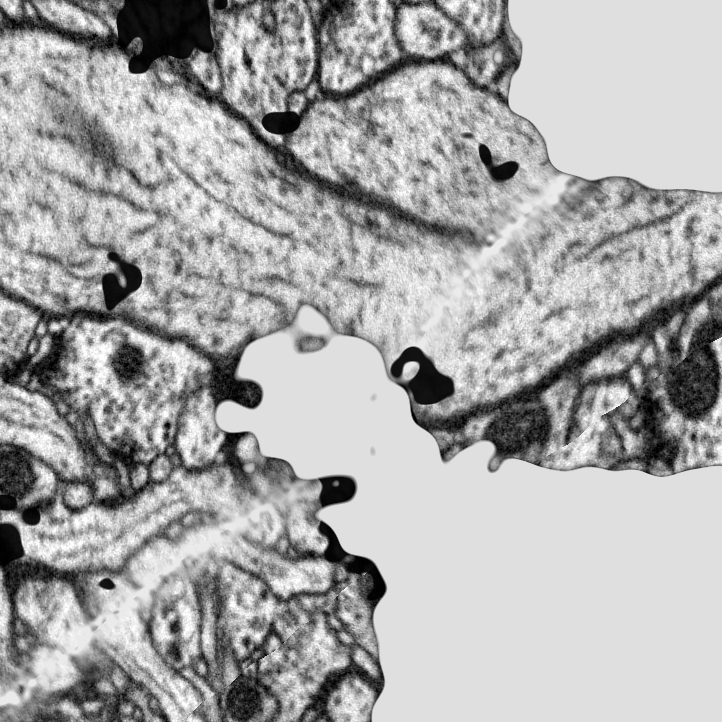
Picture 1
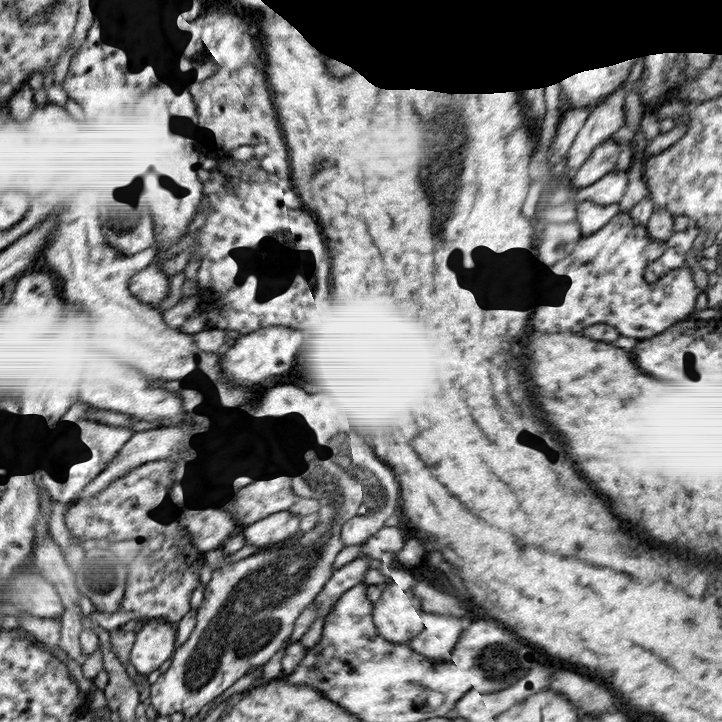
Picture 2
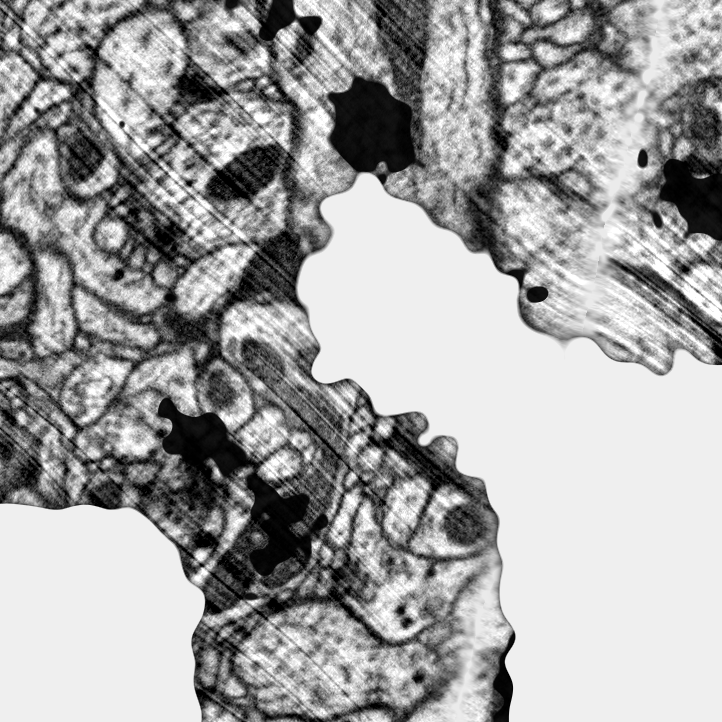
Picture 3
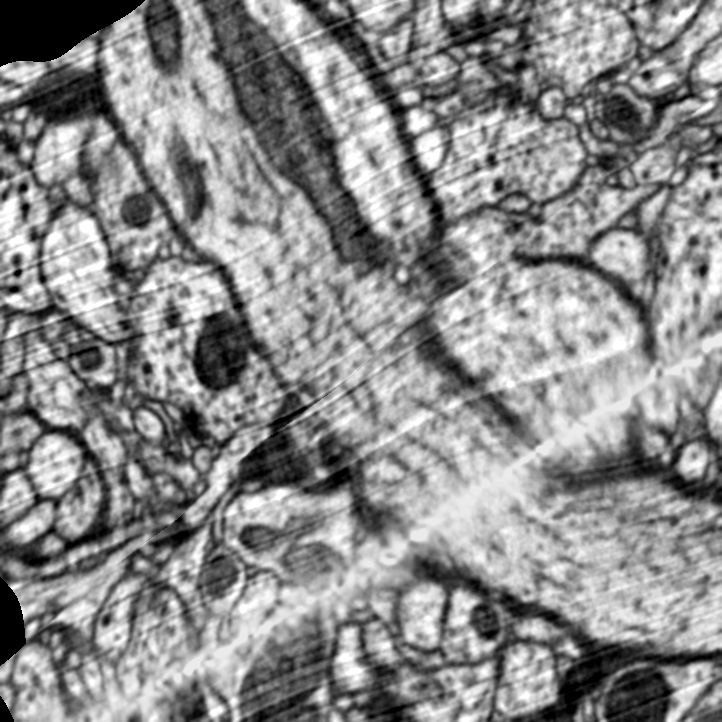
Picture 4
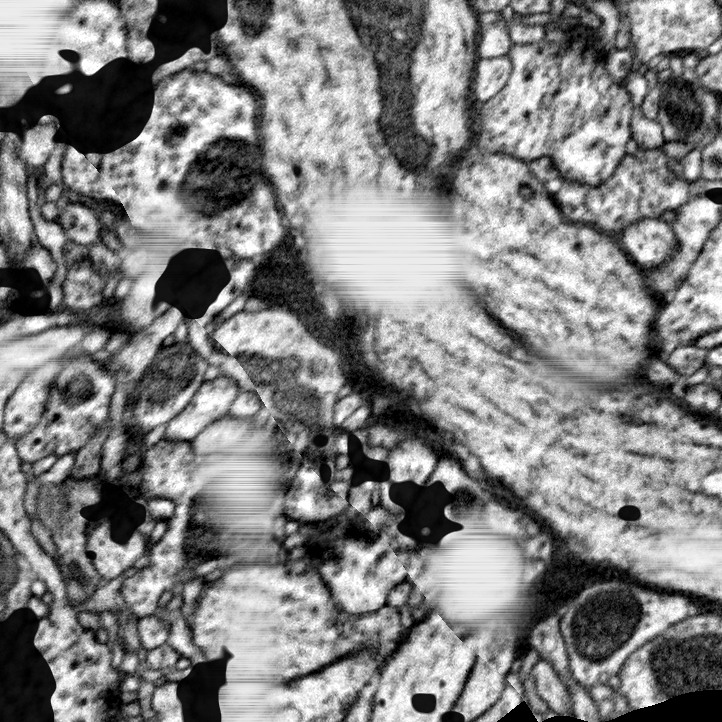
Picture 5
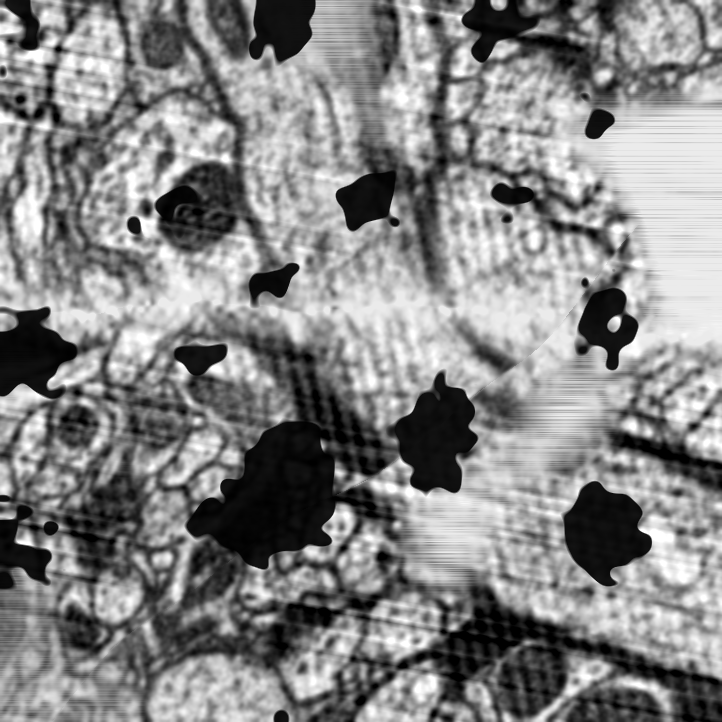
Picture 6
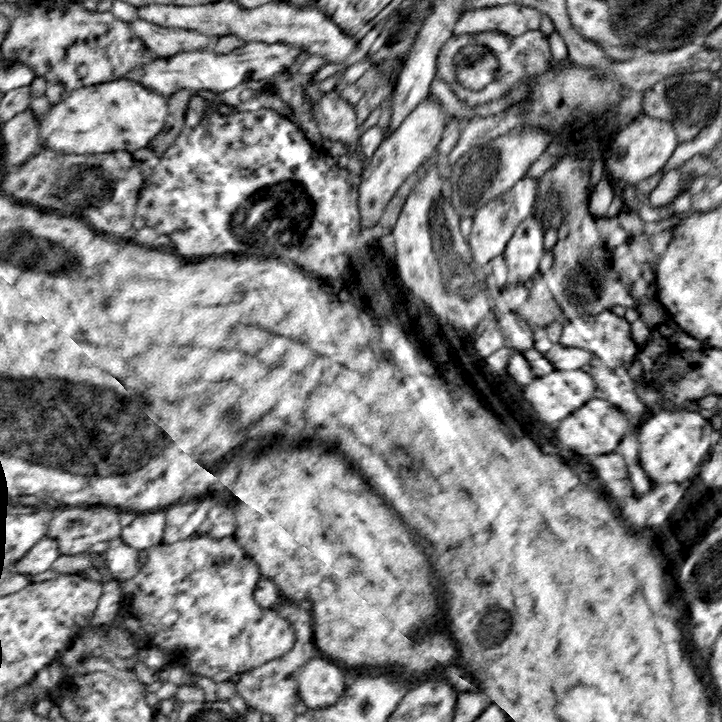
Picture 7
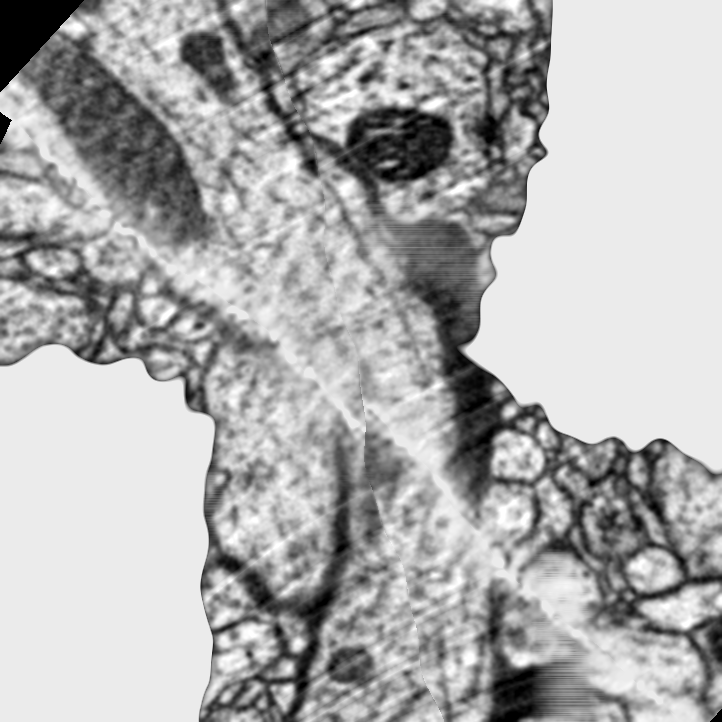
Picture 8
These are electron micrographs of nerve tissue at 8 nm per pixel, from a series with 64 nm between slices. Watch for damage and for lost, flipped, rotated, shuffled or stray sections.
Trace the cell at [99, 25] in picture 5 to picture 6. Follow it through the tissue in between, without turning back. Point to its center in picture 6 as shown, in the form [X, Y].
[87, 79]

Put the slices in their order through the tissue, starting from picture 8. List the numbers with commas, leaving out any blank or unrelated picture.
8, 7, 6, 5, 4, 3, 2, 1

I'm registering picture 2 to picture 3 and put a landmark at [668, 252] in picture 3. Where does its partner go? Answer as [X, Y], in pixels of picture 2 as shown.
[704, 368]

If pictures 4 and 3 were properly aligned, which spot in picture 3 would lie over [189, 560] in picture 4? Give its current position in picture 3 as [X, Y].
[180, 364]

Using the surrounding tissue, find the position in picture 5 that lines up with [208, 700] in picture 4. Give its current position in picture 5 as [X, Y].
[149, 495]

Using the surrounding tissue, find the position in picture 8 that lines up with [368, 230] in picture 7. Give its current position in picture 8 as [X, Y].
[467, 216]

